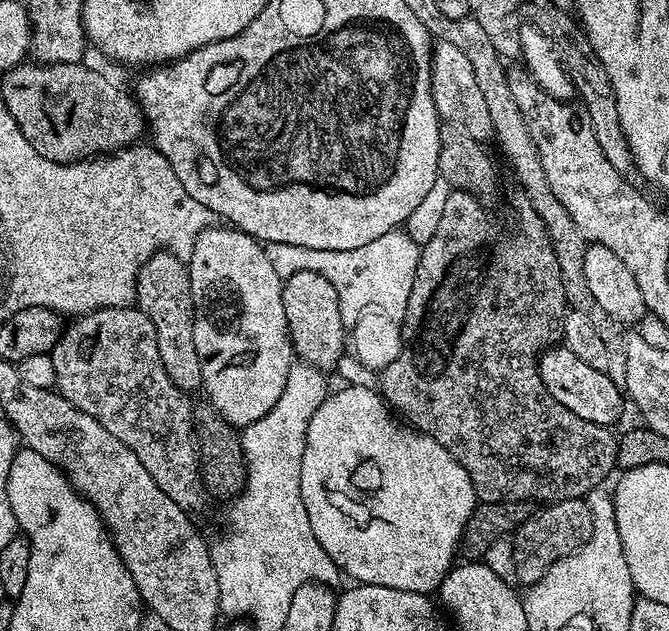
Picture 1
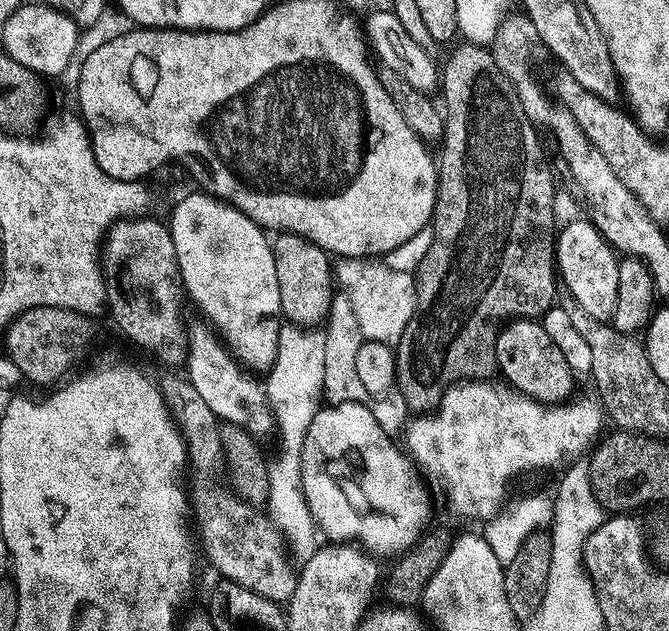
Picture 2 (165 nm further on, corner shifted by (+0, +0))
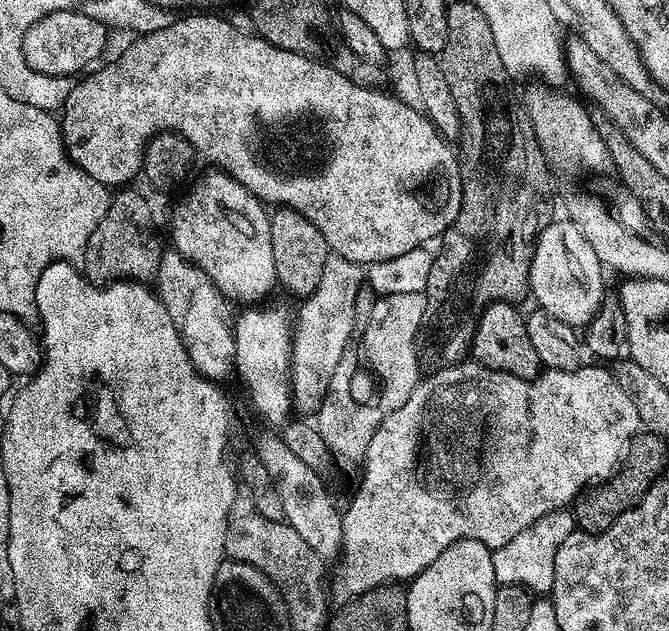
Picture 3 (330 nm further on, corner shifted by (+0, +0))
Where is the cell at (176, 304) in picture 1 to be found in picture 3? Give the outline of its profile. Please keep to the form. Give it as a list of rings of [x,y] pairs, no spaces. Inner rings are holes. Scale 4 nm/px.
[[[120,190],[113,195],[102,222],[88,236],[82,271],[94,285],[103,286],[117,280],[152,282],[158,274],[162,246],[152,222],[152,208],[138,193],[128,191],[132,190]]]

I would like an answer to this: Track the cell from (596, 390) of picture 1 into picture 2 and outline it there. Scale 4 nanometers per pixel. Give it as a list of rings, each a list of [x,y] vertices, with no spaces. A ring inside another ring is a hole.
[[[535,319],[513,320],[499,332],[500,337],[494,340],[494,364],[517,393],[531,396],[545,406],[565,403],[571,397],[572,371],[566,366],[566,358],[562,358],[562,350],[546,334],[543,323]]]

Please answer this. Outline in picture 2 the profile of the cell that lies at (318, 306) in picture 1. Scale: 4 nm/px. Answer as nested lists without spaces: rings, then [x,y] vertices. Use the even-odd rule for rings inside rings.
[[[281,232],[272,240],[274,274],[278,274],[280,314],[287,323],[307,330],[323,325],[328,318],[334,295],[334,264],[329,253],[323,252],[314,242]],[[329,260],[329,261],[328,261]]]

